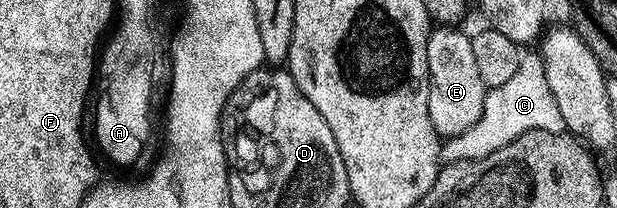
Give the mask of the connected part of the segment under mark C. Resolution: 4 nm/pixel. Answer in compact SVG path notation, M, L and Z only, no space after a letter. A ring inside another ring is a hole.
M536 52L525 53L521 57L518 72L514 72L514 77L508 83L498 84L498 88L485 93L482 116L478 116L478 124L447 139L441 145L440 156L445 163L482 160L498 152L498 148L506 148L506 144L518 140L518 136L531 130L565 133L562 112L558 112L558 100L554 100L554 92L550 92L550 84L546 84L544 62Z

